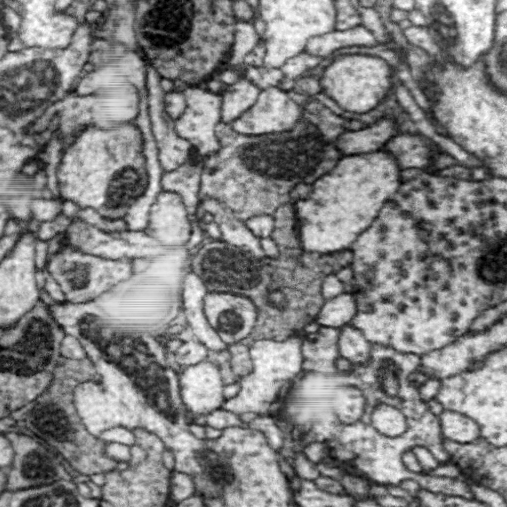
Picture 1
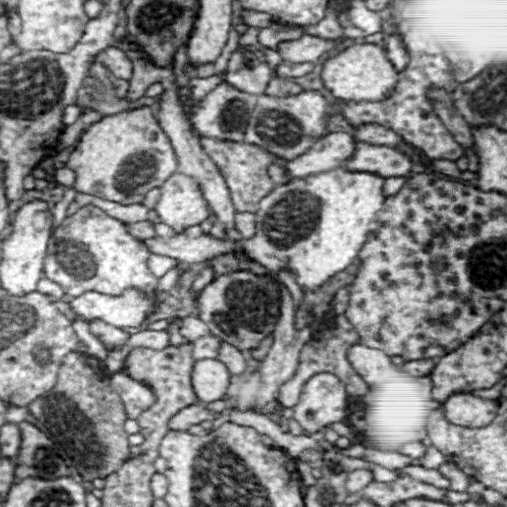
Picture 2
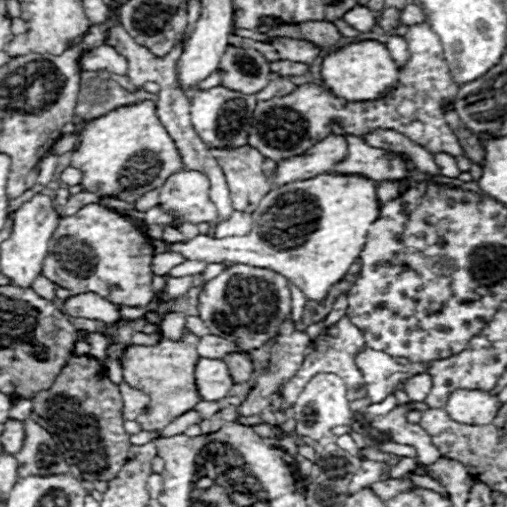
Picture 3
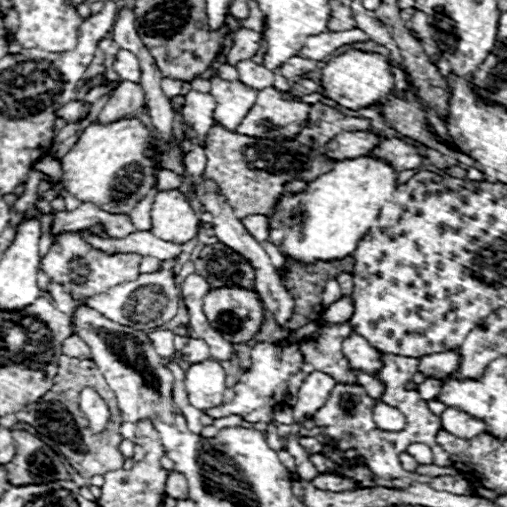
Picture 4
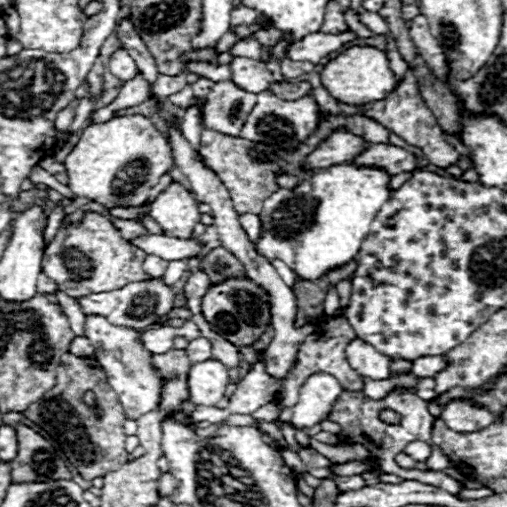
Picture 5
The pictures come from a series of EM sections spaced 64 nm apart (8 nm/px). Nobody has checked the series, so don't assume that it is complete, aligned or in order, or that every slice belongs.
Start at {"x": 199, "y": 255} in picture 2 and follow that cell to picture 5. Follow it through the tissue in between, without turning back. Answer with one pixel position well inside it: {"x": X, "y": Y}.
{"x": 164, "y": 247}

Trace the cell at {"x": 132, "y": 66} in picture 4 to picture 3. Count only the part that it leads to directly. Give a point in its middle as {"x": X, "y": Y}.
{"x": 105, "y": 58}

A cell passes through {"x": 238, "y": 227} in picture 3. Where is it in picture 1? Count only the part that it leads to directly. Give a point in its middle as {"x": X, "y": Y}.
{"x": 263, "y": 226}

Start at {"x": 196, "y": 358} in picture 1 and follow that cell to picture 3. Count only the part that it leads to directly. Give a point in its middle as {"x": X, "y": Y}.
{"x": 209, "y": 347}

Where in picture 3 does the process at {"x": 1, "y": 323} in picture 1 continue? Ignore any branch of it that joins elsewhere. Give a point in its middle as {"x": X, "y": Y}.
{"x": 35, "y": 222}

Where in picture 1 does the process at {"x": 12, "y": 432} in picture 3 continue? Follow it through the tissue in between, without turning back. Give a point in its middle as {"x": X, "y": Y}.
{"x": 0, "y": 455}

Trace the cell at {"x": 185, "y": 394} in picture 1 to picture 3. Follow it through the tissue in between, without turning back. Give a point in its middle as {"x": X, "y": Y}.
{"x": 214, "y": 382}

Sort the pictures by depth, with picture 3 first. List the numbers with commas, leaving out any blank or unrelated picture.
3, 2, 5, 4, 1

